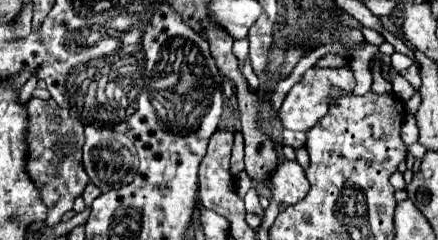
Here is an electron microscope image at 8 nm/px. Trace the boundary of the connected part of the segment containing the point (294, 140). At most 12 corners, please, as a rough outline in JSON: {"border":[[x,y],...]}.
{"border":[[283,130],[283,144],[305,146],[305,132]]}

